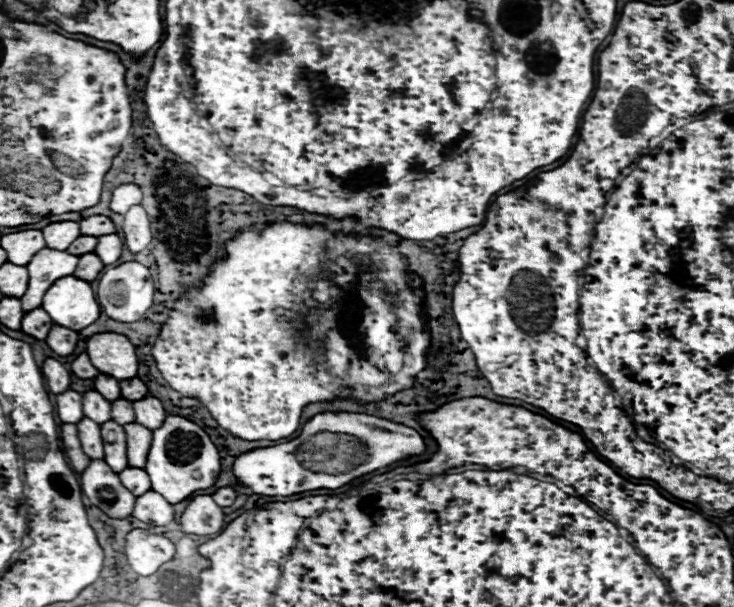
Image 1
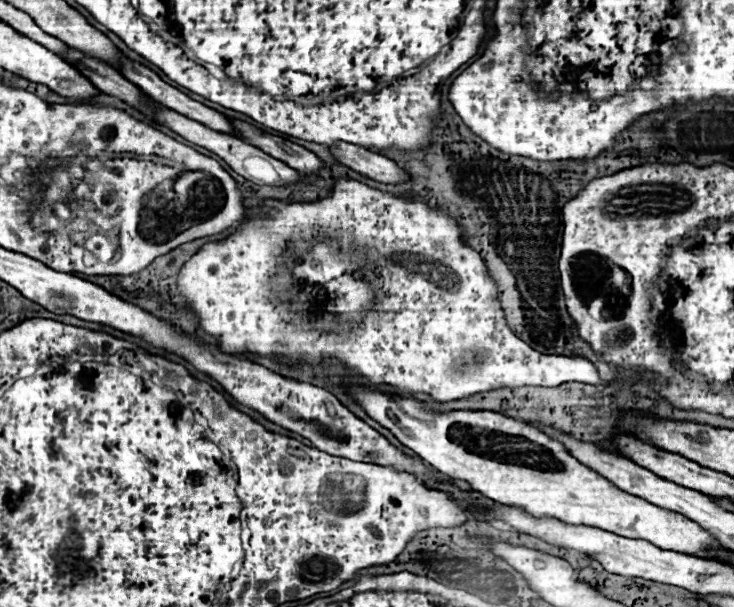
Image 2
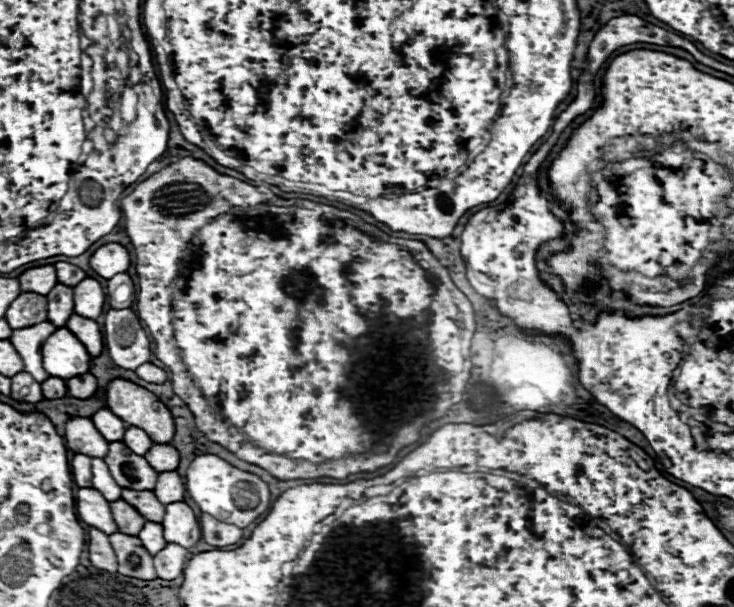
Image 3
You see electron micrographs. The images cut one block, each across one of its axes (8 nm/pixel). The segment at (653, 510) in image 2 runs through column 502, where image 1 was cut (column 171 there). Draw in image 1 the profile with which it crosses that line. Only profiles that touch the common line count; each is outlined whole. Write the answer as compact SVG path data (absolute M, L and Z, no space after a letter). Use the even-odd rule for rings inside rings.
M168 416L164 424L152 432L152 446L144 470L150 476L152 490L162 494L170 504L178 504L192 492L214 486L220 474L220 454L200 426L182 416Z

